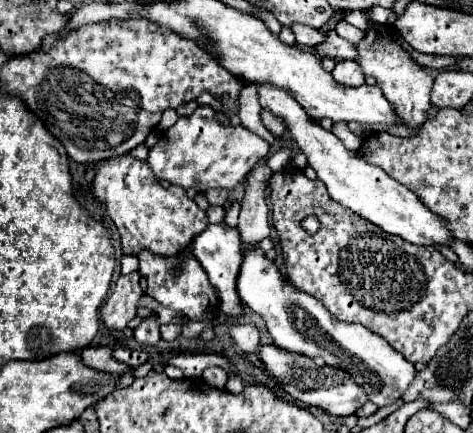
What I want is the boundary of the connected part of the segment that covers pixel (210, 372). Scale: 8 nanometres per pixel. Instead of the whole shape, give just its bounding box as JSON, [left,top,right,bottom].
[207,366,227,388]

